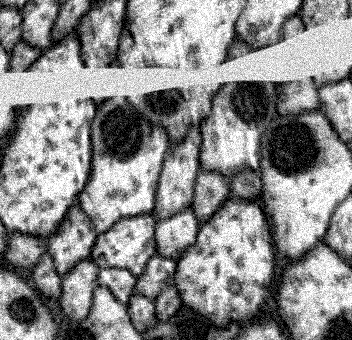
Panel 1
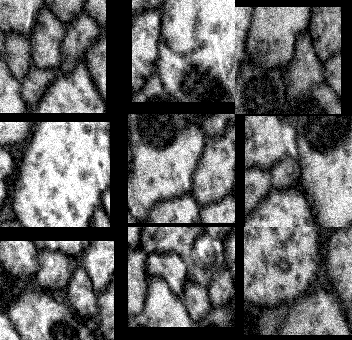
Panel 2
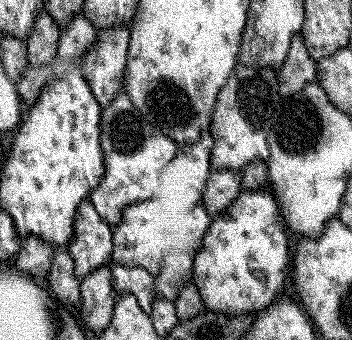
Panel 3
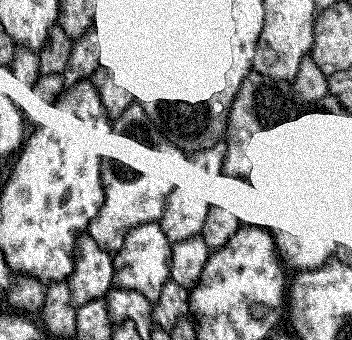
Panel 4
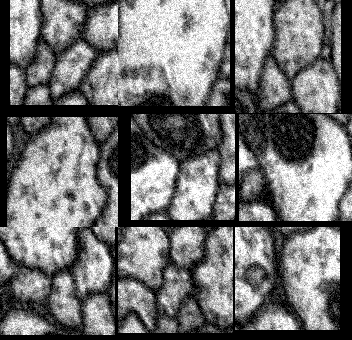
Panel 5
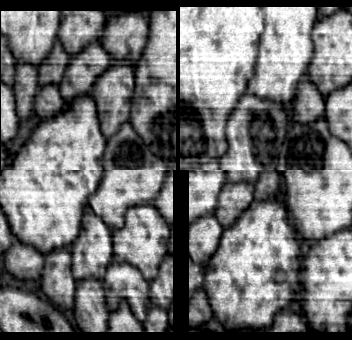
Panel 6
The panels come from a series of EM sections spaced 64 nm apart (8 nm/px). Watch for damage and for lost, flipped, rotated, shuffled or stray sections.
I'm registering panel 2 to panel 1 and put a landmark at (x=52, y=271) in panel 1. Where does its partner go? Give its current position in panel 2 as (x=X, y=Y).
(x=86, y=287)

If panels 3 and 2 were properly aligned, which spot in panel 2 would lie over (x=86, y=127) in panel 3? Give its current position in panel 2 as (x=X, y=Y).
(x=98, y=138)

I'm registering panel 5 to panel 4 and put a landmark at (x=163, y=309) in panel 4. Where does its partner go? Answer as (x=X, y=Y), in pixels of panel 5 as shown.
(x=165, y=292)

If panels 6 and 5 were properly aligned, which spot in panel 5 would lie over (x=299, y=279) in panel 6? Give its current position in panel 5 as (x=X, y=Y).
(x=278, y=273)

